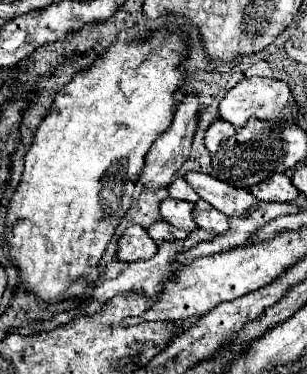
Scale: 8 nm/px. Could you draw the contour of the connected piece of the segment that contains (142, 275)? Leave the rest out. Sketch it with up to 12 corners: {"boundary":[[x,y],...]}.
{"boundary":[[195,229],[183,241],[163,241],[147,261],[109,261],[85,315],[121,293],[153,297],[173,273],[171,257],[211,233]]}

